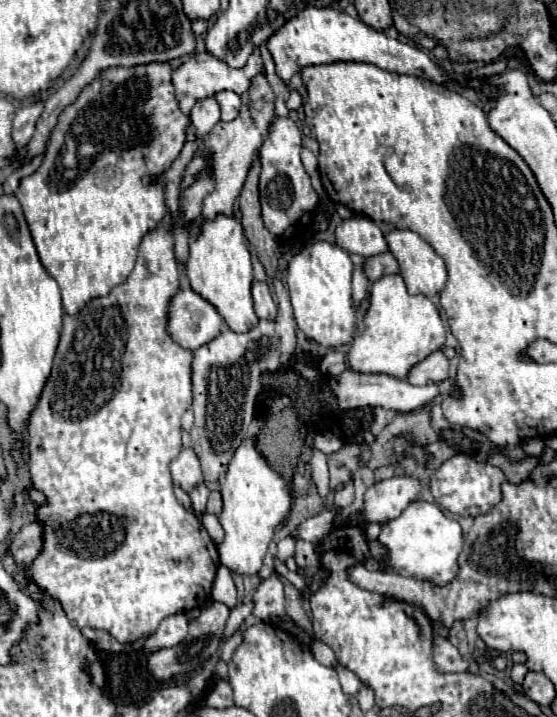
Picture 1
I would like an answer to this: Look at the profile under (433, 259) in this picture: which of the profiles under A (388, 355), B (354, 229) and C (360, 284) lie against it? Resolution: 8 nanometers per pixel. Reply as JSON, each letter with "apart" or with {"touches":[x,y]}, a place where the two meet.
{"A":{"touches":[406,287]},"B":{"touches":[385,240]},"C":"apart"}

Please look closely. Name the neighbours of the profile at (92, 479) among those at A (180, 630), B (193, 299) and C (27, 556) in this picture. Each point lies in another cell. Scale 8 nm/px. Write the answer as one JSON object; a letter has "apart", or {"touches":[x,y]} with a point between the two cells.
{"A":{"touches":[165,618]},"B":{"touches":[166,326]},"C":{"touches":[43,539]}}

